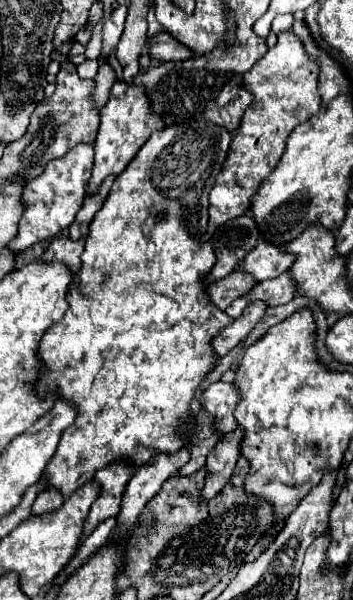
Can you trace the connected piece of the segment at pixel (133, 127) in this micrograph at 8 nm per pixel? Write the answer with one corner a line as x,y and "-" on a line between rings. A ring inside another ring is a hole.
114,82
110,88
110,98
106,106
100,110
100,128
98,128
98,138
94,144
96,160
92,168
92,178
90,180
104,180
110,174
120,174
128,162
136,156
136,152
144,146
144,142
150,138
154,130
164,128
164,118
160,114
152,114
150,100
146,96
144,86
136,84
126,84
126,82

